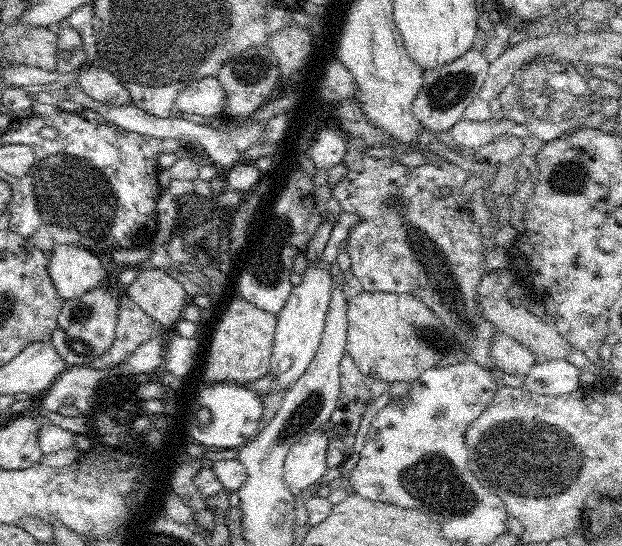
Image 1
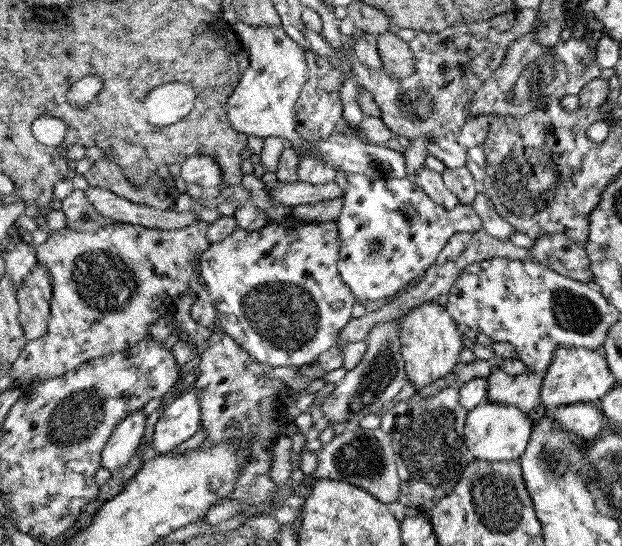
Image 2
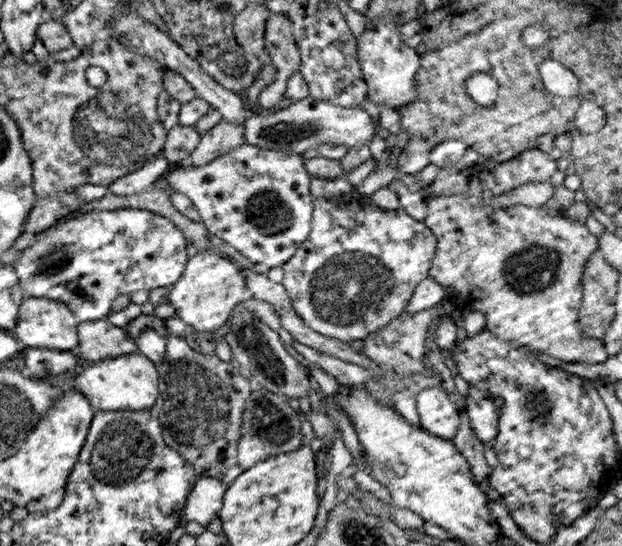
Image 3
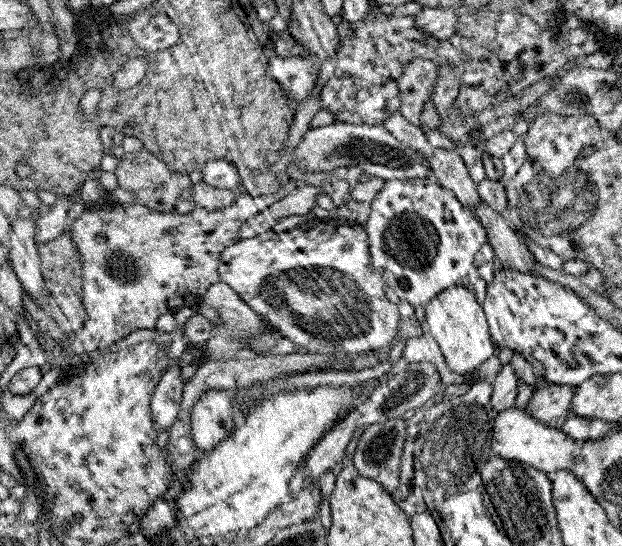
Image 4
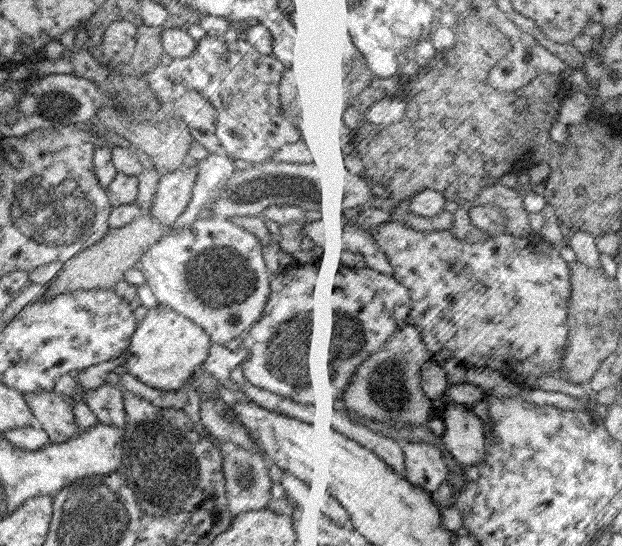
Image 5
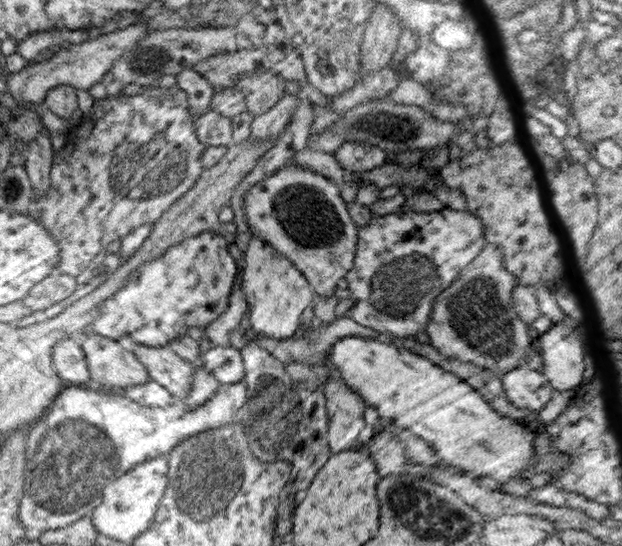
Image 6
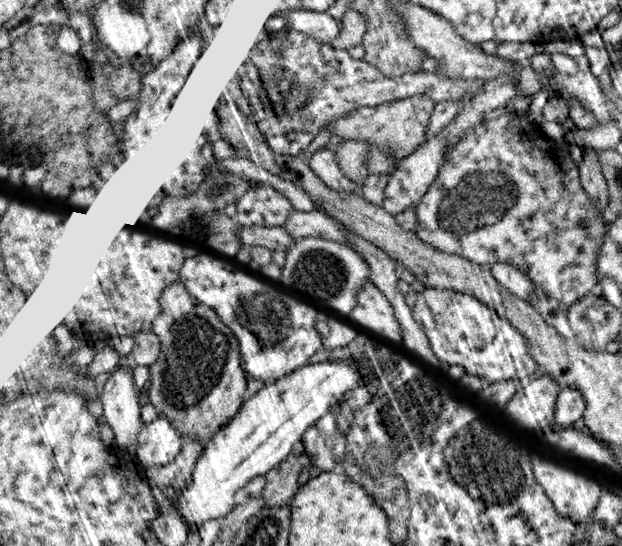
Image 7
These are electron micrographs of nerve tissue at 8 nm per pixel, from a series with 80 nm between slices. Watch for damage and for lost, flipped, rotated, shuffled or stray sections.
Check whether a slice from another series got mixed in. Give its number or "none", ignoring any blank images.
1

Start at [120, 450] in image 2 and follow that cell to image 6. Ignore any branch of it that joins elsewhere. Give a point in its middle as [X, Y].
[562, 349]

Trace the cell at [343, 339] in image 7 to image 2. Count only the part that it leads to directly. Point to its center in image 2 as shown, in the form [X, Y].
[391, 233]

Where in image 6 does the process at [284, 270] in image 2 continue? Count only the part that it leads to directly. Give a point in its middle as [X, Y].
[407, 257]

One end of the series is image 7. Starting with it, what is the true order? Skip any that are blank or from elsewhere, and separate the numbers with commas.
7, 6, 5, 4, 3, 2

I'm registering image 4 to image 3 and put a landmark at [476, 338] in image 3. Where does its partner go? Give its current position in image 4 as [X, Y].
[167, 330]

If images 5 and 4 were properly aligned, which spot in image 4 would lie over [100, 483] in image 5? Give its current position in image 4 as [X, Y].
[510, 464]

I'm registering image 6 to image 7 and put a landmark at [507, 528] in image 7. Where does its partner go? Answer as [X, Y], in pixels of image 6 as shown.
[195, 540]

